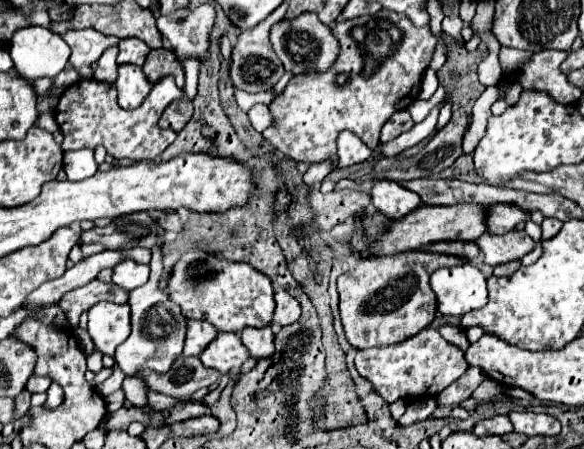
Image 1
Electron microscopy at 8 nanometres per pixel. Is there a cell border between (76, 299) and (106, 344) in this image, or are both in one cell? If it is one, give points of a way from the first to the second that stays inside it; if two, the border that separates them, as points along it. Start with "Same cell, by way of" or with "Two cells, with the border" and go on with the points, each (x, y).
Two cells, with the border (87, 313), (88, 310), (90, 310), (92, 306), (98, 304), (98, 302), (113, 302), (114, 304), (119, 305), (129, 304)

